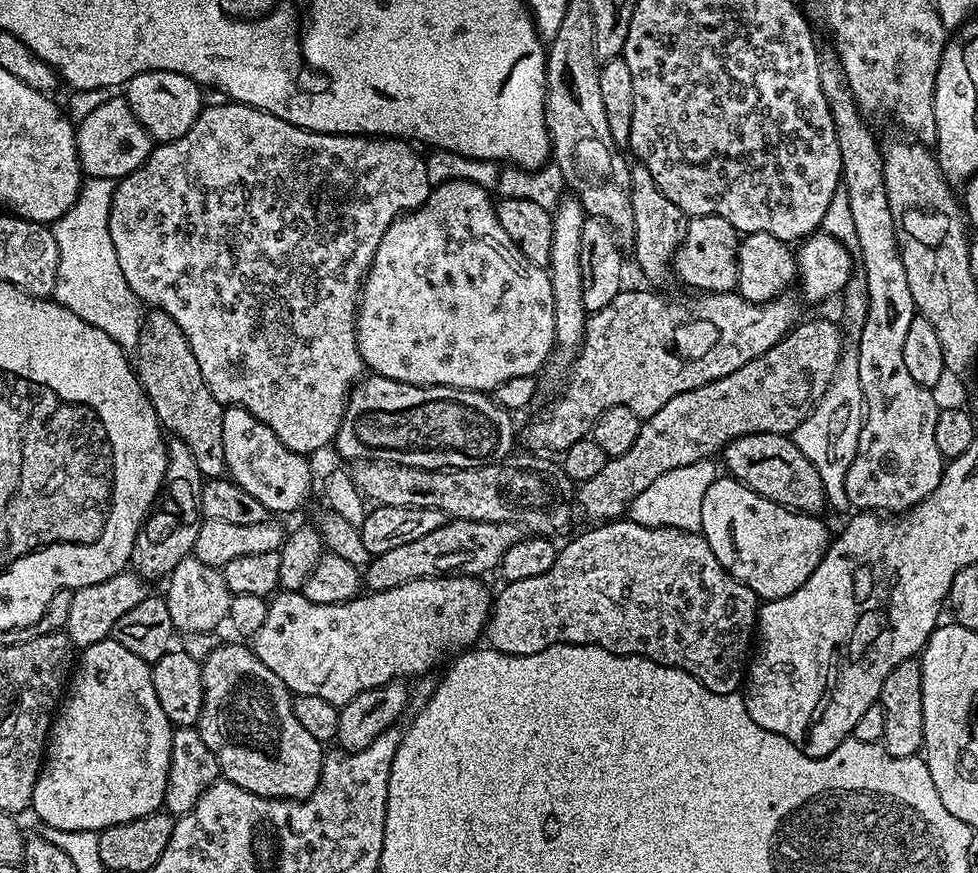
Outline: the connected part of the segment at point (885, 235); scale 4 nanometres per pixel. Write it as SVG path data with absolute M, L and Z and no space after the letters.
M835 55L821 59L818 78L822 78L822 94L826 94L838 134L842 186L850 198L856 248L864 262L862 275L868 291L868 313L856 347L858 382L862 382L864 395L864 425L856 457L850 470L846 470L846 496L856 510L903 514L925 500L944 473L946 461L938 450L938 442L934 442L941 405L932 397L933 389L914 382L902 354L910 322L914 322L918 313L906 279L906 266L902 266L896 223L886 192L882 144L868 129L869 121L854 102L846 74Z

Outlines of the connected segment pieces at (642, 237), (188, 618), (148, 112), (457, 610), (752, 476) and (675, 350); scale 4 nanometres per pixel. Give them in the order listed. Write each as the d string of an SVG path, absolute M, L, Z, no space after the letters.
M642 163L631 165L630 174L630 206L634 206L634 253L640 272L649 280L649 285L660 286L670 280L672 260L676 256L676 247L686 238L689 217L681 208L674 206L662 190L658 190L658 182L654 182L650 170Z
M193 554L182 558L182 562L174 566L172 575L167 577L166 584L168 584L168 592L165 591L163 597L170 610L170 622L177 633L215 633L216 627L227 621L233 595L226 586L226 578L221 569L208 566Z
M166 70L143 72L130 78L123 85L122 95L128 101L130 110L138 122L151 134L153 141L169 144L172 140L182 138L198 118L201 108L205 107L206 96L200 92L201 85L196 84L186 74L174 74Z
M449 574L446 576L428 576L424 580L415 580L414 582L406 582L406 586L398 586L390 590L382 590L381 592L368 592L355 596L353 600L347 600L341 604L319 604L318 602L310 602L310 598L304 596L303 591L288 592L277 591L271 597L268 613L266 614L266 622L262 624L262 630L258 630L254 637L254 651L258 658L262 658L262 662L266 662L266 666L270 666L272 675L282 678L282 682L286 685L289 692L300 695L317 695L318 698L324 698L327 702L337 706L343 706L351 702L355 696L362 694L366 690L374 690L383 684L389 684L391 680L404 680L408 676L423 677L446 652L451 654L459 654L465 650L471 649L477 643L476 639L485 635L488 626L488 617L491 613L494 603L493 593L488 593L488 588L484 585L483 579L466 576L463 574Z
M759 432L738 438L725 446L722 459L726 467L727 475L733 480L741 480L750 490L754 490L763 496L769 496L774 502L778 502L784 508L791 508L794 512L807 512L820 514L825 511L826 501L822 478L818 478L818 470L802 450L798 450L795 439L791 435L778 432Z
M620 291L602 310L591 313L584 327L584 341L576 361L567 373L568 385L564 393L545 410L522 428L522 444L532 454L563 454L574 442L585 439L596 424L596 419L610 406L627 406L641 418L658 414L670 398L686 394L698 386L706 386L734 370L742 370L746 362L754 362L766 350L775 346L783 336L788 335L798 323L800 308L792 294L781 294L765 304L750 302L739 291L692 294L689 300L671 300L659 296L659 291Z

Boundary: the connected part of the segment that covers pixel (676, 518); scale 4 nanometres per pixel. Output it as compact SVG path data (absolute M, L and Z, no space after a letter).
M711 459L690 462L690 466L678 466L678 470L670 470L654 482L654 486L646 486L638 498L629 506L627 515L634 522L651 528L681 528L683 532L700 532L702 522L702 498L706 498L706 490L710 490L710 482L714 482L718 469L712 465Z

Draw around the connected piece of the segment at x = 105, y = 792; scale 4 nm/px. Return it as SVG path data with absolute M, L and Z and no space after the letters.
M111 638L83 649L75 661L74 671L71 673L70 683L67 685L66 695L62 700L62 711L53 719L52 726L48 730L48 742L42 767L34 786L31 811L36 812L38 819L45 820L43 823L49 828L90 830L99 833L115 824L130 822L134 818L142 818L143 816L149 816L152 812L161 811L164 803L164 791L166 790L166 778L170 770L170 742L172 741L173 731L174 726L166 718L162 705L158 703L158 694L154 694L152 669L145 660L138 658L138 654L130 654L130 650L126 650L126 646L122 646Z

